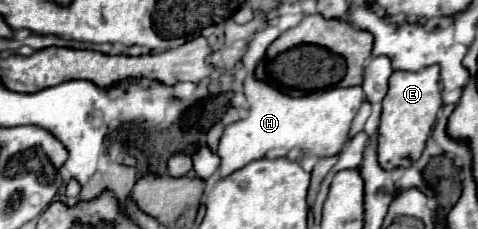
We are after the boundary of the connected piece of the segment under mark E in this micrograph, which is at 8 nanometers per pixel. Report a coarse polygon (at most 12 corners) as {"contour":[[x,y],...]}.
{"contour":[[440,69],[394,71],[378,163],[410,167],[426,147]]}

